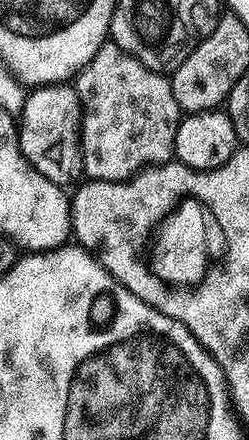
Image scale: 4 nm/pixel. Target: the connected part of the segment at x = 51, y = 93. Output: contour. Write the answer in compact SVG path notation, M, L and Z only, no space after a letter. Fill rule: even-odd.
M73 84L31 88L26 94L17 127L18 146L30 168L63 187L73 186L79 180L82 173L82 104Z

